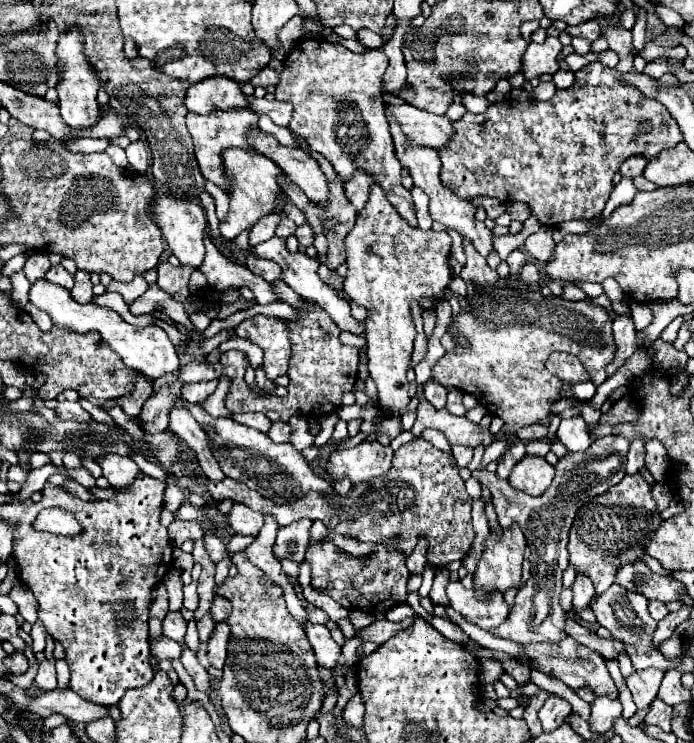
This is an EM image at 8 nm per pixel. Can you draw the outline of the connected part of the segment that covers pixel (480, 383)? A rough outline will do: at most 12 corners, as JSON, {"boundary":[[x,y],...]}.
{"boundary":[[526,290],[476,292],[468,338],[432,370],[504,420],[546,422],[570,388],[556,350],[606,380],[606,308]]}

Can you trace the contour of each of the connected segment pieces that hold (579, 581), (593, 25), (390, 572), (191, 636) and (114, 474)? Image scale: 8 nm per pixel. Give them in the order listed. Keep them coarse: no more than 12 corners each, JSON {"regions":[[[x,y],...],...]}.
{"regions":[[[578,576],[574,592],[574,610],[588,608],[596,594],[586,576]],[[582,22],[578,26],[580,36],[598,40],[598,22]],[[332,542],[310,546],[312,586],[378,614],[406,602],[410,572],[394,544],[368,564]],[[188,622],[186,644],[192,652],[200,646],[196,622]],[[108,454],[100,462],[114,488],[130,486],[140,474],[128,456]]]}

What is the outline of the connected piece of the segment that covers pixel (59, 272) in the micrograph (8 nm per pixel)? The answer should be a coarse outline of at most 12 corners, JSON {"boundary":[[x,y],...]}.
{"boundary":[[52,266],[46,280],[68,288],[74,286],[74,276],[62,266]]}

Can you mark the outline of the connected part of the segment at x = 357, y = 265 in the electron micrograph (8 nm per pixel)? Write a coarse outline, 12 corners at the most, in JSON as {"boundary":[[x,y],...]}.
{"boundary":[[374,182],[344,238],[368,310],[378,410],[410,404],[412,302],[440,300],[448,232],[412,228]]}

